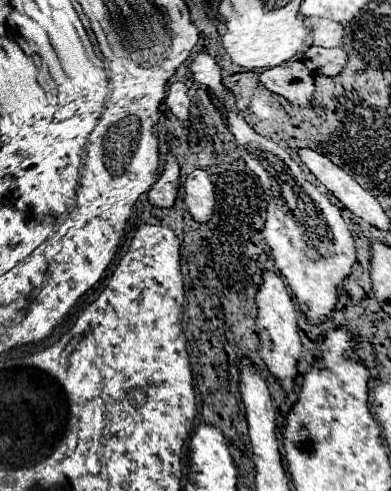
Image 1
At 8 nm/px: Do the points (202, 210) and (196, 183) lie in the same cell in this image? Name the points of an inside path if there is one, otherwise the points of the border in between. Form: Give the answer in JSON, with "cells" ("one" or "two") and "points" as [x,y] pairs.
{"cells":"one","points":[[199,197]]}

